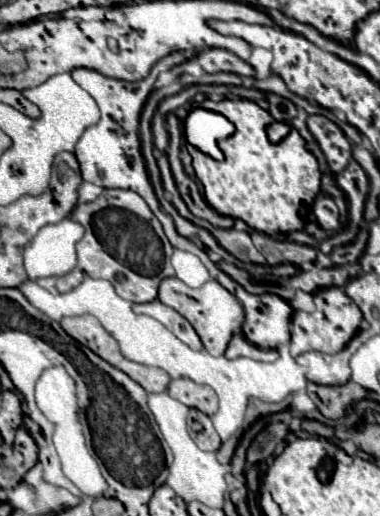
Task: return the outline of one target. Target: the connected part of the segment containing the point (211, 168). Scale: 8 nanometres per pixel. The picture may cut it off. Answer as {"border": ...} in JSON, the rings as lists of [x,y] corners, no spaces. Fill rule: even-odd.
{"border":[[[205,100],[197,106],[225,114],[225,118],[235,124],[235,134],[229,136],[229,150],[223,162],[209,158],[195,146],[187,146],[207,202],[219,214],[241,218],[253,230],[269,236],[303,230],[305,220],[299,216],[301,204],[313,204],[321,190],[321,170],[317,158],[307,150],[303,136],[289,126],[289,134],[273,144],[267,138],[267,126],[273,124],[275,118],[251,100]]]}

